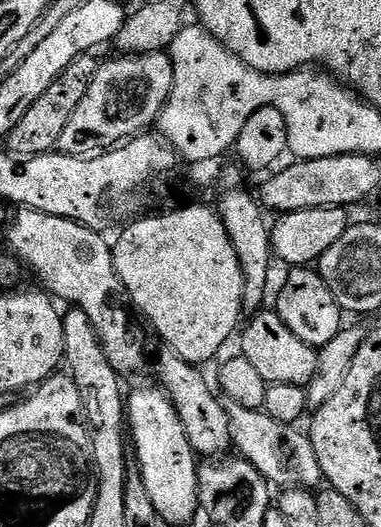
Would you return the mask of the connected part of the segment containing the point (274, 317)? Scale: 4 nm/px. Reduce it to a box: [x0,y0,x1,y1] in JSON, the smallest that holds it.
[239,311,319,386]

